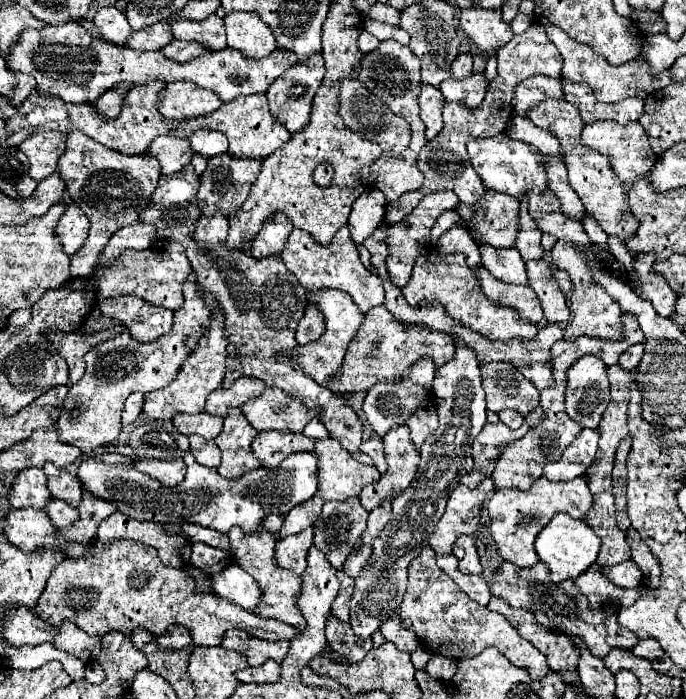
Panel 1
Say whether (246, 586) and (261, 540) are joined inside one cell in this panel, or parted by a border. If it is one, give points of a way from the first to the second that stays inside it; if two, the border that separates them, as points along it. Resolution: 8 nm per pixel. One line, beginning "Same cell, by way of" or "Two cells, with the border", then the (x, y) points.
Two cells, with the border (233, 562), (237, 563), (245, 572), (254, 577), (263, 591), (263, 600), (261, 600), (259, 607), (254, 612)

